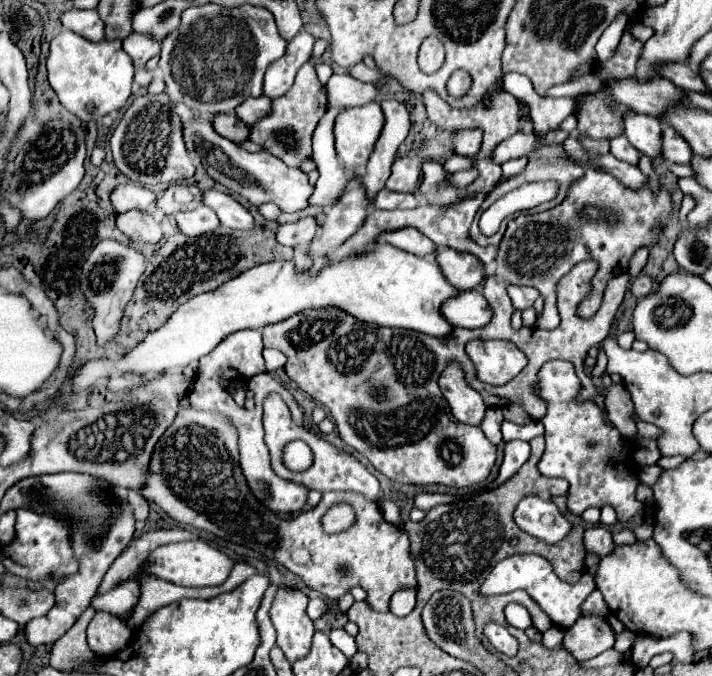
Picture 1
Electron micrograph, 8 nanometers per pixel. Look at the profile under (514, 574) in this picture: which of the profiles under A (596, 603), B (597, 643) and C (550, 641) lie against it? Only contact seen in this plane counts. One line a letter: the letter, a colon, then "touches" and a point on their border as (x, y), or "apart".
A: touches (586, 599)
B: touches (572, 624)
C: touches (559, 627)

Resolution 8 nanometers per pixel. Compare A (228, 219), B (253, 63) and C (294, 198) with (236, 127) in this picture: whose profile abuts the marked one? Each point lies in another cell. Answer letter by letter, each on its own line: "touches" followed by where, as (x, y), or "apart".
A: apart
B: touches (222, 112)
C: touches (222, 135)

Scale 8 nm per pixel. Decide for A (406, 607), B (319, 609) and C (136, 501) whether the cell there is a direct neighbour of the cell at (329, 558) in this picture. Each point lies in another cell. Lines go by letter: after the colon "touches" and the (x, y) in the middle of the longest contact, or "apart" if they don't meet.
A: touches (396, 591)
B: touches (329, 597)
C: touches (144, 497)

